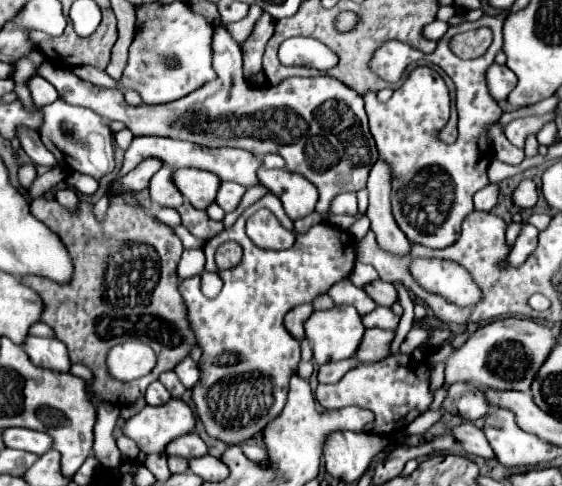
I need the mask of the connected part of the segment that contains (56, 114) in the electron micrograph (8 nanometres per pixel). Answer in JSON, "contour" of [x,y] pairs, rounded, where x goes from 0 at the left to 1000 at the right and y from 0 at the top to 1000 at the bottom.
{"contour":[[[101,206],[91,218],[73,222],[80,235],[80,251],[73,259],[73,288],[80,292],[84,309],[94,313],[101,333],[119,354],[148,354],[173,370],[180,370],[187,358],[194,358],[205,342],[201,329],[201,272],[187,255],[187,247],[162,230],[158,222],[137,222],[112,206]]]}

